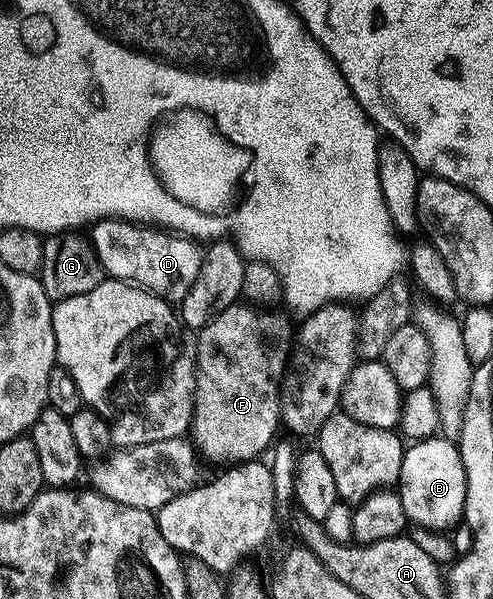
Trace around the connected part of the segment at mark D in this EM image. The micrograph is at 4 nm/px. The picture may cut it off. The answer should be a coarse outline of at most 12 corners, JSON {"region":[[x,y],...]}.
{"region":[[102,220],[91,241],[110,279],[170,304],[203,257],[161,228]]}

